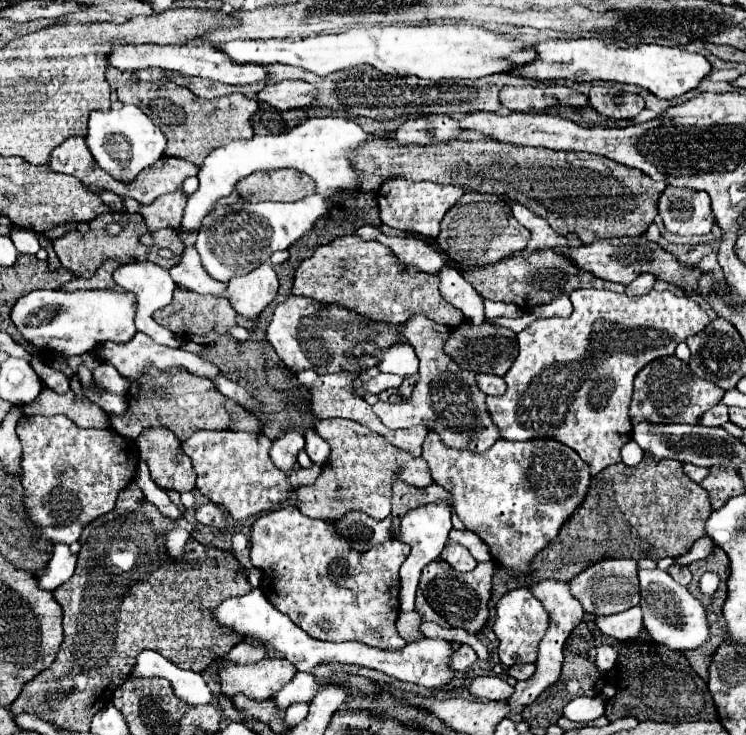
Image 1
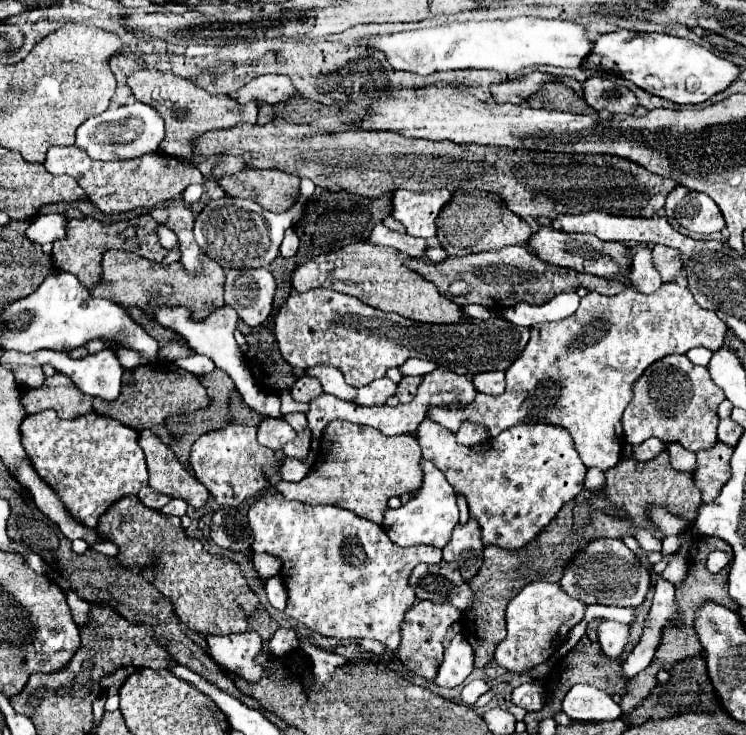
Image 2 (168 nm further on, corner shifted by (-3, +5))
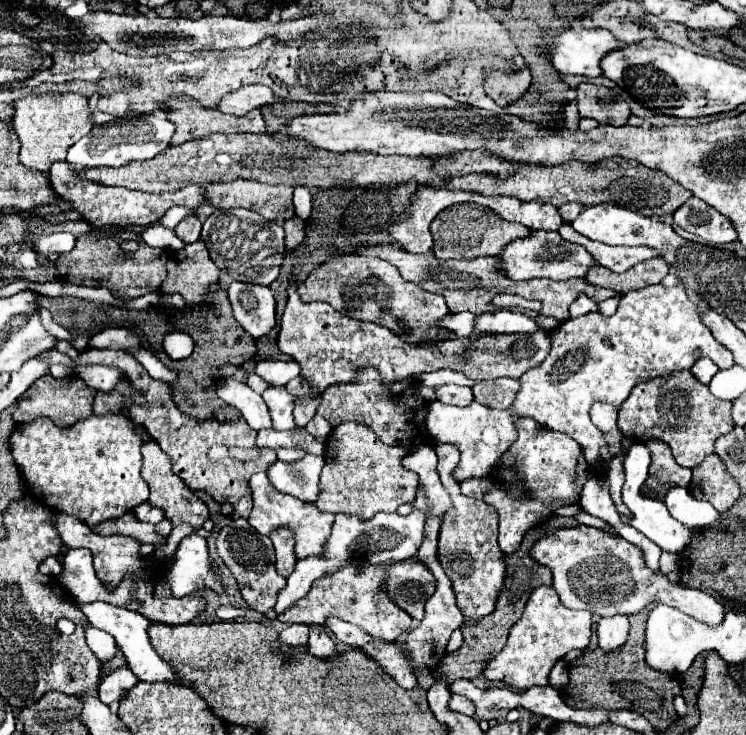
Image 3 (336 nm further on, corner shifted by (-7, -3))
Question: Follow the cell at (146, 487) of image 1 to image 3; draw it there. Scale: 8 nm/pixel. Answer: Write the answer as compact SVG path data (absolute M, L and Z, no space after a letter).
M142 502L136 510L134 510L136 518L142 522L150 522L150 524L158 524L160 520L164 520L162 510L158 510L156 506L150 506L150 502Z

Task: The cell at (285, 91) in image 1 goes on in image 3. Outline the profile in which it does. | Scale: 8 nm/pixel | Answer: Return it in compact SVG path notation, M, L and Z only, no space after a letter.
M250 84L250 86L242 86L240 90L226 94L222 98L222 102L218 104L218 110L226 112L226 114L234 114L234 116L244 116L250 110L262 108L270 102L274 102L278 96L262 84Z

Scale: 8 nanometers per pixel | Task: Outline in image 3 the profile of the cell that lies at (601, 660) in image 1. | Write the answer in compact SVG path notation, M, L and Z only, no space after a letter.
M610 616L610 618L600 618L596 632L598 632L598 642L600 648L610 652L622 648L622 644L628 640L628 618L626 616Z

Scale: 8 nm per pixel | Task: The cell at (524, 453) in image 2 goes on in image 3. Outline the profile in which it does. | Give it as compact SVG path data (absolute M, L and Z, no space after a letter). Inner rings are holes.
M522 418L516 422L518 440L500 456L496 468L492 470L492 484L484 492L484 502L494 506L500 516L500 536L498 544L504 554L512 554L520 548L524 534L538 522L550 518L560 506L570 506L578 498L578 458L580 446L570 436L548 430L532 418ZM518 490L530 498L514 498L512 492Z

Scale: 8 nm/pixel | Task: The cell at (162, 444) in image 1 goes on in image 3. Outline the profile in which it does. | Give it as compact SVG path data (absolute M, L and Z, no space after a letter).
M150 440L142 446L142 458L144 458L144 466L142 466L142 478L148 482L150 486L150 504L156 508L162 508L166 518L172 520L172 524L180 524L180 522L188 522L194 528L202 528L204 520L208 520L208 506L192 492L188 490L186 482L182 482L174 472L172 472L172 462L170 458L160 450L160 446Z

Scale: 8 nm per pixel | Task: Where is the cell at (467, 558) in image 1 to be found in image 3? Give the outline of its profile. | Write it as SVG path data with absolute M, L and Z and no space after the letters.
M438 444L438 474L448 494L452 496L452 510L444 518L438 540L438 562L454 584L456 604L464 612L464 618L478 620L494 610L494 600L502 590L504 580L504 552L498 548L498 514L484 500L468 498L460 492L460 482L454 480L452 472L460 460L458 450L452 444Z

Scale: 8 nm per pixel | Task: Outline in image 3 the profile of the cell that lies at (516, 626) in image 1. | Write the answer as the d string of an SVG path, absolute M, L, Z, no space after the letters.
M540 586L532 592L522 612L522 618L512 626L504 650L494 656L484 676L488 680L502 680L504 684L528 690L532 686L546 686L552 666L564 658L572 648L586 648L592 634L592 614L586 610L568 610L562 606L558 594L550 586Z

